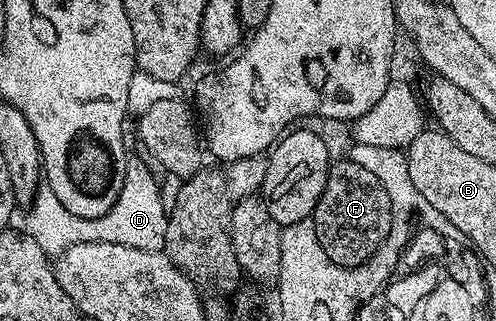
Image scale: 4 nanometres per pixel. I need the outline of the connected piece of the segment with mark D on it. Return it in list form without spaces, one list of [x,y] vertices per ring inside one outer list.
[[[135,156],[128,157],[125,168],[125,180],[117,196],[117,204],[100,218],[82,218],[73,216],[53,196],[50,188],[39,188],[31,202],[27,214],[26,233],[37,243],[44,254],[58,256],[64,254],[73,244],[86,242],[124,242],[129,248],[141,248],[145,252],[162,250],[165,244],[165,228],[169,210],[163,207],[163,194],[159,191],[159,182],[155,174]]]

